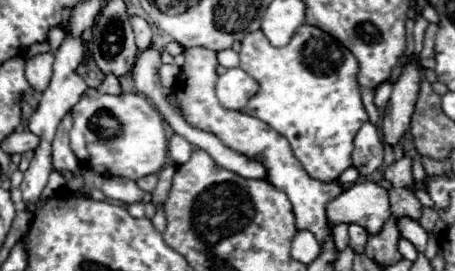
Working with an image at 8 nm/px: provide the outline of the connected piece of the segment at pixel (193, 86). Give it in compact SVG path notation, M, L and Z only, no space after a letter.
M194 46L194 48L186 48L184 50L184 66L180 72L180 78L174 86L174 96L178 100L180 110L184 112L184 120L198 130L204 132L212 132L214 136L218 136L230 150L244 154L250 160L256 160L260 164L264 164L266 168L266 176L264 180L270 182L276 190L284 192L292 204L292 212L294 212L294 222L296 222L296 230L308 230L316 236L316 240L320 242L320 246L324 246L326 238L332 236L332 228L328 224L328 216L326 216L326 206L344 192L344 188L340 186L340 180L332 180L332 182L322 182L322 180L314 180L308 176L308 172L302 168L302 164L298 162L298 158L294 156L290 142L278 134L276 130L272 130L266 122L244 114L244 112L236 112L236 110L226 110L218 104L214 86L218 80L216 68L218 68L218 60L216 60L216 52L210 48L202 48L202 46Z

